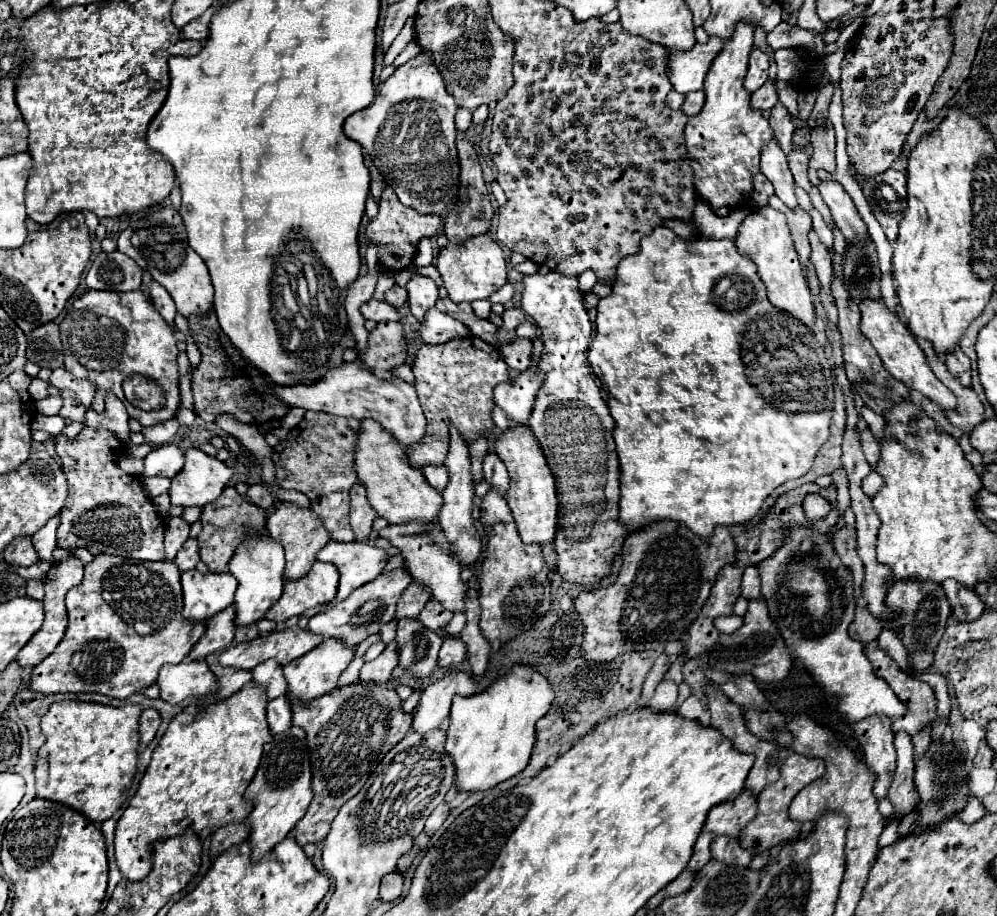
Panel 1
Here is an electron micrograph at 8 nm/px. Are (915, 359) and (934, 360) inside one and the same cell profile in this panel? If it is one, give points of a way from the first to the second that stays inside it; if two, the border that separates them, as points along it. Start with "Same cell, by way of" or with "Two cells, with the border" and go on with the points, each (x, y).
Two cells, with the border (916, 339), (919, 346), (924, 350), (928, 363), (931, 365), (933, 372), (936, 373), (937, 378), (940, 378), (940, 381), (956, 394)

